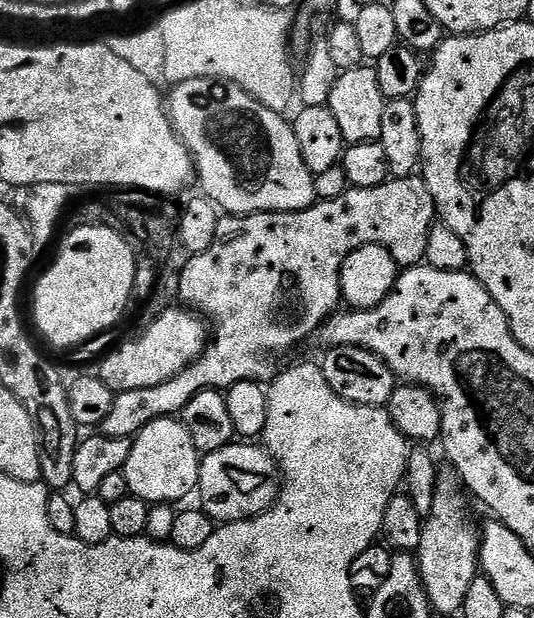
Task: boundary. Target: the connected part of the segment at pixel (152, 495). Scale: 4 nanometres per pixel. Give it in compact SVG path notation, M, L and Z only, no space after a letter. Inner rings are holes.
M178 417L158 418L136 434L129 452L129 460L123 466L127 481L127 493L148 504L179 504L182 498L196 493L199 485L201 451L193 444L189 428Z

